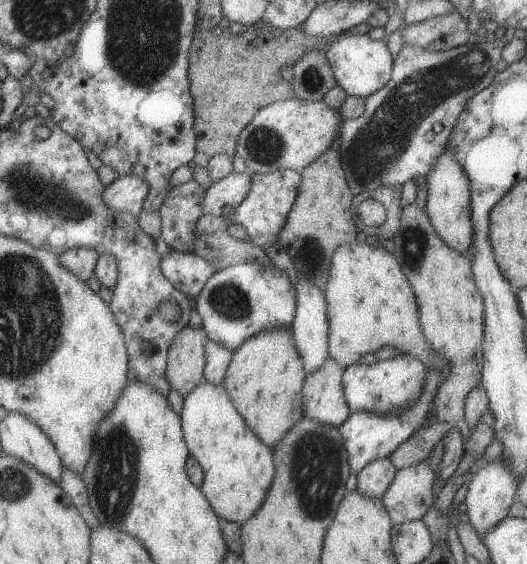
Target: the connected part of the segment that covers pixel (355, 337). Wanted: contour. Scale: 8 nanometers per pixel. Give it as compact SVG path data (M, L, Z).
M368 241L361 243L343 243L335 249L329 269L329 281L324 296L328 305L329 321L329 353L330 356L343 367L357 364L359 359L367 353L375 353L379 349L389 346L403 351L404 354L413 355L422 361L426 368L435 367L445 375L445 380L451 371L452 364L443 358L433 345L427 341L421 329L419 317L419 305L409 280L405 277L401 265L394 254L383 249L379 244L371 244Z

